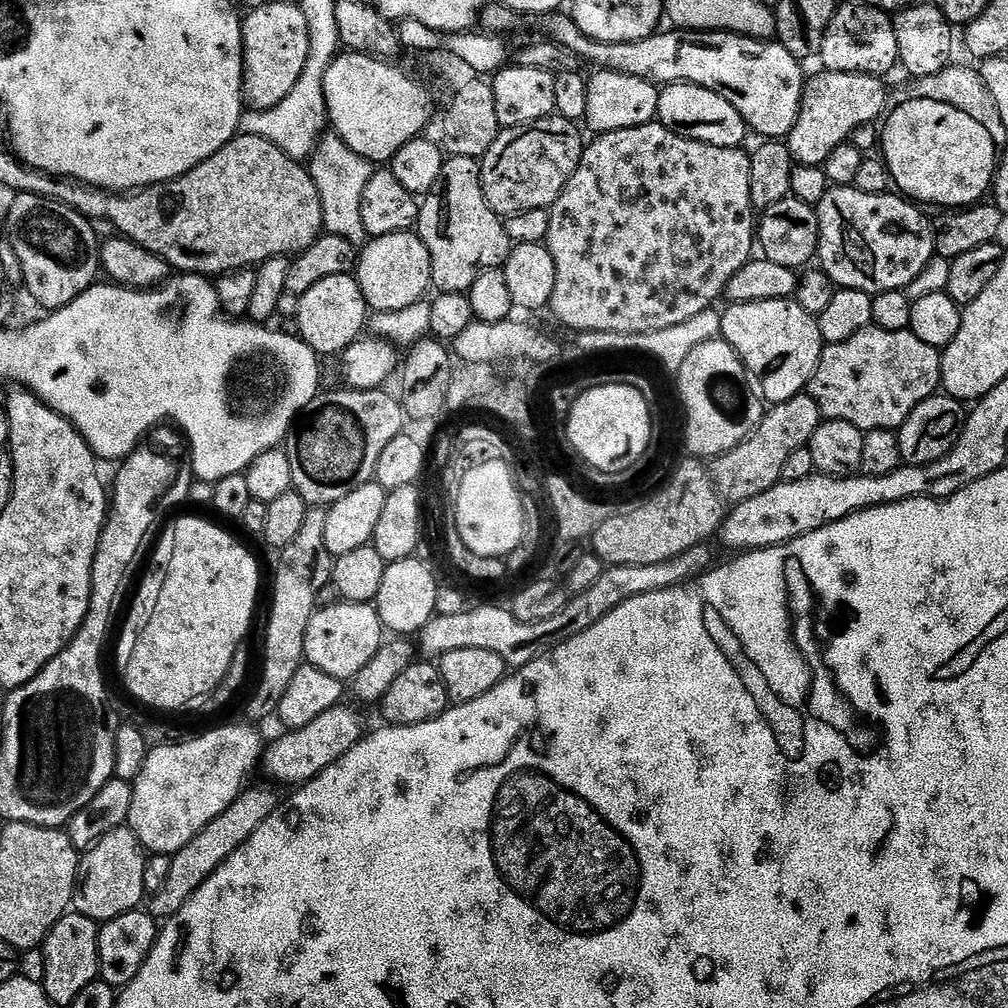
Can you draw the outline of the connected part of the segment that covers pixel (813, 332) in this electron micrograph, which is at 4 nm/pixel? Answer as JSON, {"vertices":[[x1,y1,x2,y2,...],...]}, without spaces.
{"vertices":[[792,298,728,306,728,309,723,309,720,317,720,336,736,351,740,361,758,381,758,387,769,405,786,402,807,389,812,376,816,373,820,355,824,353,826,347,820,333,819,319,806,314,806,310,802,310,802,306]]}

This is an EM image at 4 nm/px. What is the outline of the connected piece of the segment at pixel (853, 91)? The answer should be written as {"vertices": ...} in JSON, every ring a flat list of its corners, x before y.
{"vertices":[[820,70,813,80,811,77,804,85,804,103,800,106,798,122,786,137,793,161,797,165,823,166,834,150,851,141,859,127,875,125,890,104,890,88,888,92,884,82,881,77,865,72]]}

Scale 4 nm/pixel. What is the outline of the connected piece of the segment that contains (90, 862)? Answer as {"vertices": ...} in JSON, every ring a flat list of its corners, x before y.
{"vertices":[[127,826,115,828,96,841,82,856,82,875,78,880,75,911,94,921,113,920,127,912,137,911,146,900,144,879,148,856,140,840]]}

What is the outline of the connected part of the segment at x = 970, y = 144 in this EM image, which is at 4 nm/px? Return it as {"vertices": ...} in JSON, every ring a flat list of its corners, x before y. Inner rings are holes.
{"vertices":[[911,100,905,104,896,104,883,121,879,143,882,145,882,150,884,148,882,159,888,164,893,185,897,189,901,188,899,191,905,197,921,205,937,204,938,207,944,208,940,210,959,210,983,201,987,197,984,195,987,192,989,195,993,187,998,167,996,143,994,138,990,138,986,126,970,118,970,114,963,107,955,108,929,100]]}

